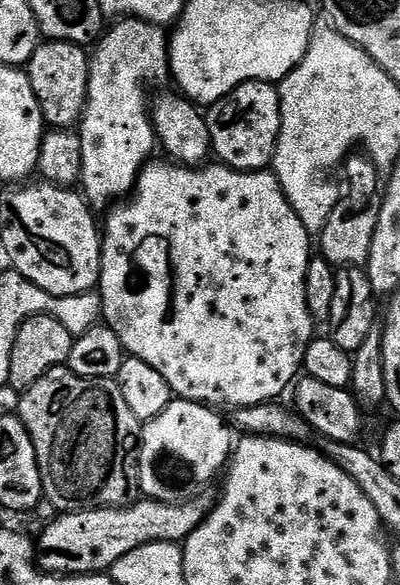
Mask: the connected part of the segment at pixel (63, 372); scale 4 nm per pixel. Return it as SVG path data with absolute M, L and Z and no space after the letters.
M62 365L46 372L19 398L18 416L34 444L44 498L56 512L131 506L141 501L142 423L130 412L119 381L78 376Z

